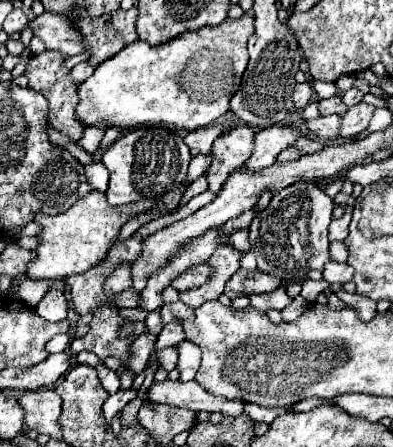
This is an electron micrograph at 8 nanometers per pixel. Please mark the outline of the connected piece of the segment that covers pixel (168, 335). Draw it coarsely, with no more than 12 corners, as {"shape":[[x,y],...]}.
{"shape":[[177,319],[165,325],[157,337],[154,356],[159,350],[185,340]]}

